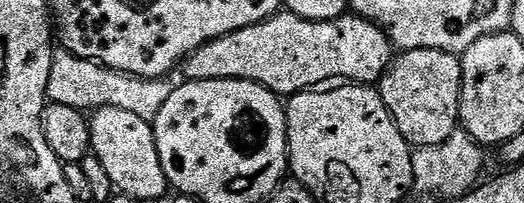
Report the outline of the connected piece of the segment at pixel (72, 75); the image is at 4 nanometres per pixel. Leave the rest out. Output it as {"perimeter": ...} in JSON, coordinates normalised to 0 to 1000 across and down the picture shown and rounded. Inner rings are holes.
{"perimeter":[[[120,246],[101,251],[92,483],[97,507],[118,522],[141,522],[155,542],[185,532],[223,532],[248,542],[263,581],[284,601],[296,596],[302,542],[317,522],[332,414],[326,389],[303,374],[258,374],[246,355],[227,355],[200,315],[181,315],[177,296],[158,296]]]}

